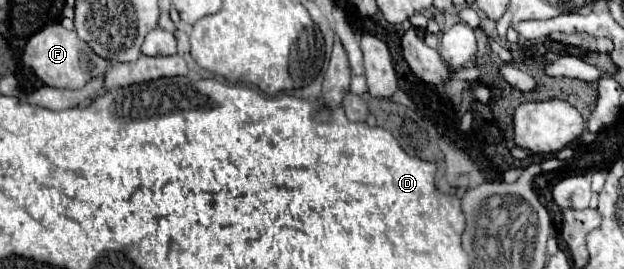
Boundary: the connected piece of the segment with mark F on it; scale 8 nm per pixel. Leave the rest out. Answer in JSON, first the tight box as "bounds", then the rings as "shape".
{"bounds":[21,23,111,89],"shape":[[[61,23],[45,25],[27,39],[25,49],[21,53],[21,63],[23,67],[31,69],[45,85],[59,89],[81,89],[87,81],[91,81],[93,75],[103,77],[111,67],[111,61],[99,57],[85,41],[77,37],[75,31],[65,29]]]}

